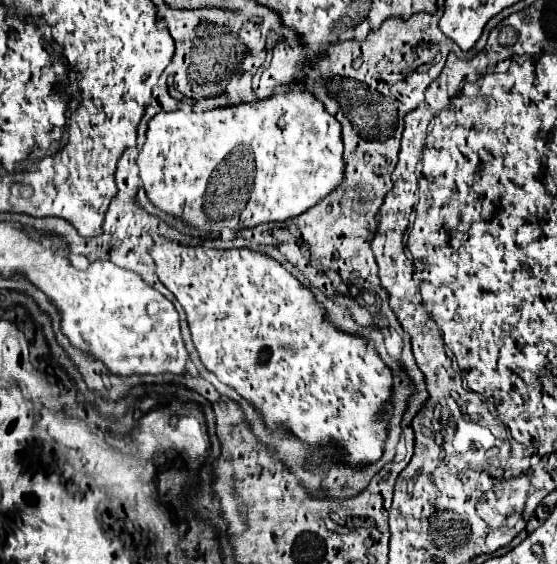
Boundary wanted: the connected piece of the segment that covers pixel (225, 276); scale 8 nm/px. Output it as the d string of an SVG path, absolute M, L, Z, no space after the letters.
M157 238L151 256L159 280L175 294L187 314L191 336L205 368L221 382L233 386L243 398L251 400L261 410L269 428L283 424L311 446L335 440L345 448L345 462L349 464L369 464L381 458L387 422L381 420L379 414L383 410L389 414L387 400L393 384L391 370L365 340L351 338L327 324L311 290L307 290L279 262L247 248L207 250Z

